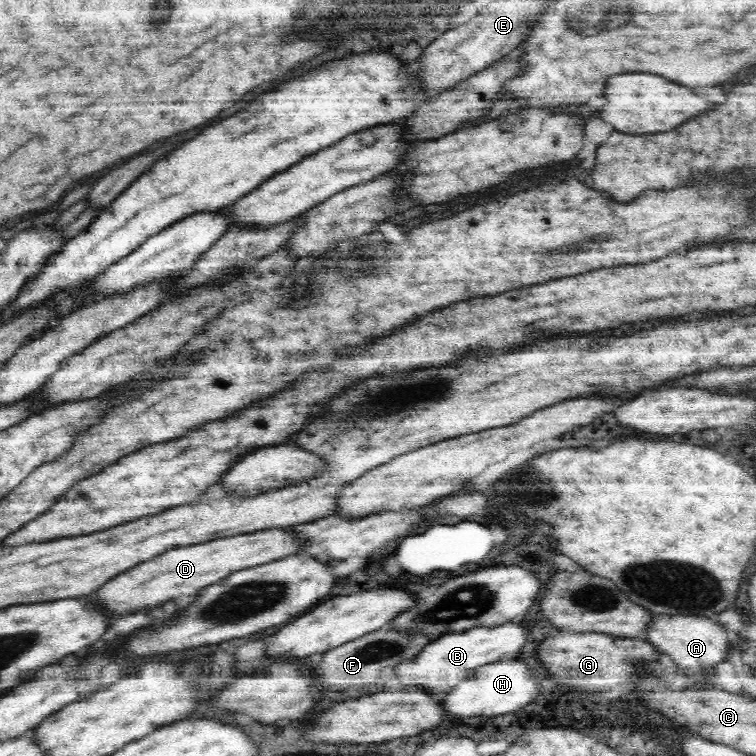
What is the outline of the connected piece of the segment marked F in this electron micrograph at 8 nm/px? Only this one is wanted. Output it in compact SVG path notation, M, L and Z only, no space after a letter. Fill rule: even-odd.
M380 629L378 632L364 634L356 640L350 640L350 644L342 644L334 648L332 652L326 650L313 668L313 676L316 682L322 682L330 690L346 692L350 686L364 686L364 684L376 684L378 674L382 668L399 666L402 662L416 659L418 654L433 640L430 637L422 636L422 633L402 633L390 629Z

